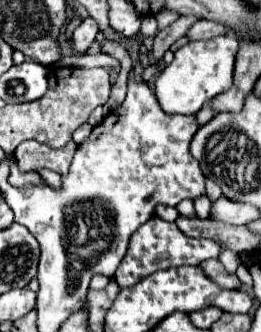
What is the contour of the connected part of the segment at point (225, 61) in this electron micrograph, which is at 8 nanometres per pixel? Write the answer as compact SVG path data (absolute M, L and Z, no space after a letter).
M221 35L209 41L193 41L175 53L175 59L157 75L155 95L165 113L195 115L203 103L211 101L215 95L227 91L233 85L235 57L239 51L237 37Z

